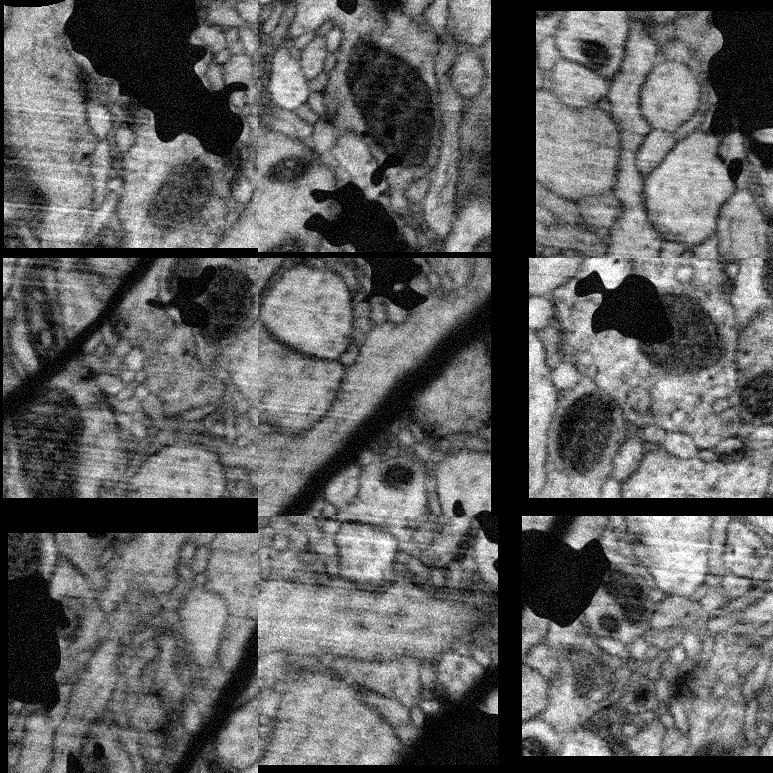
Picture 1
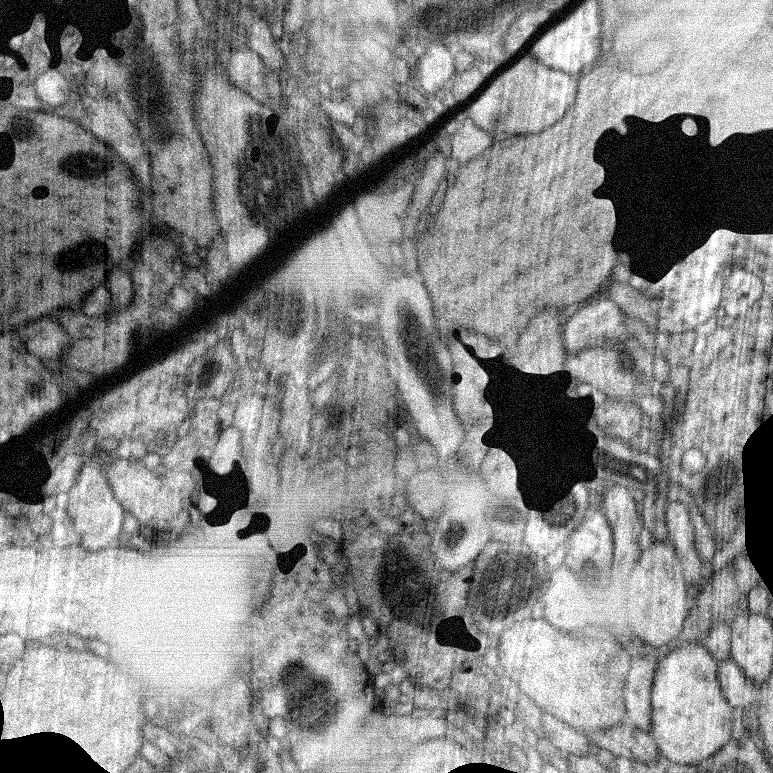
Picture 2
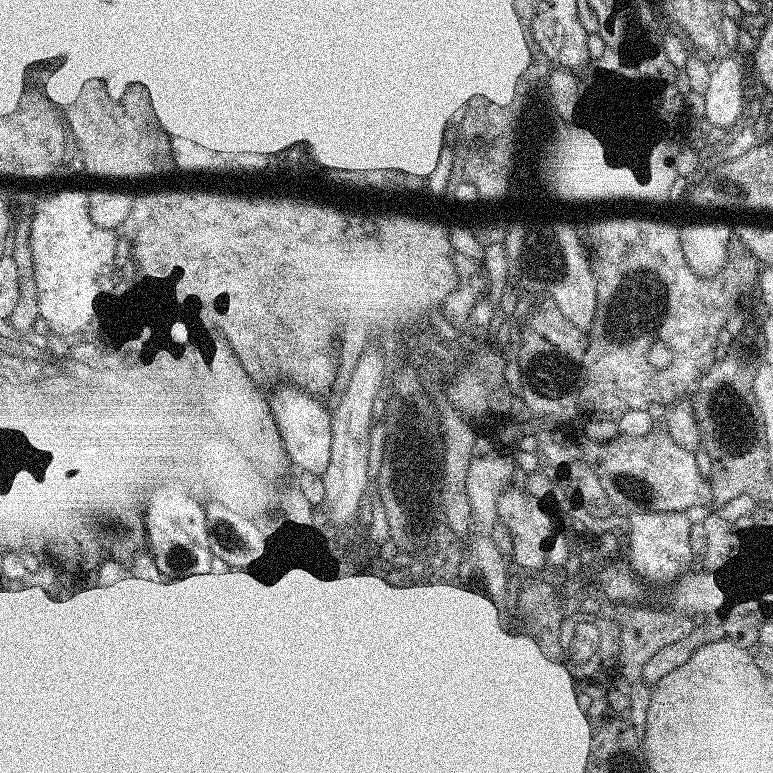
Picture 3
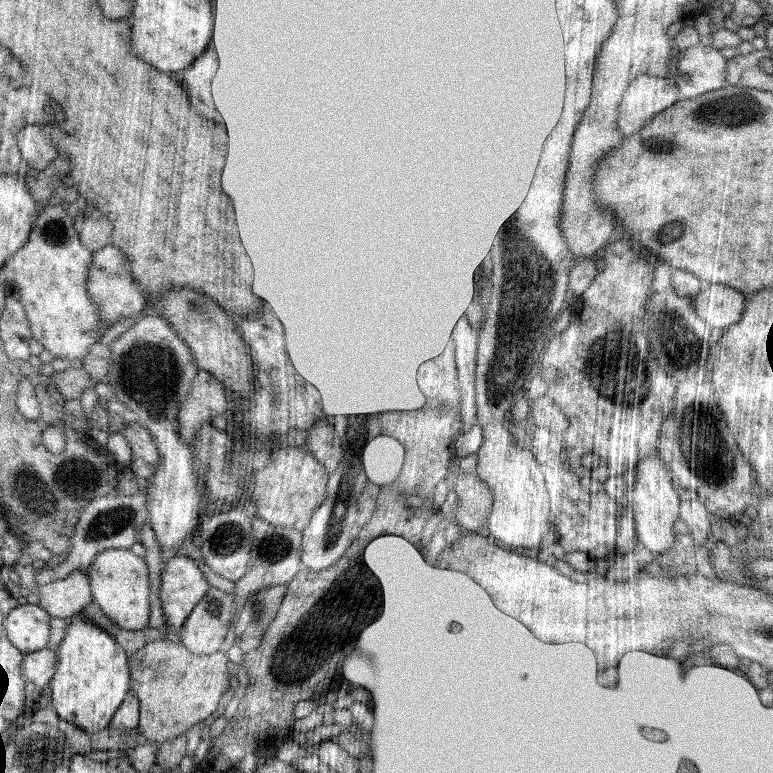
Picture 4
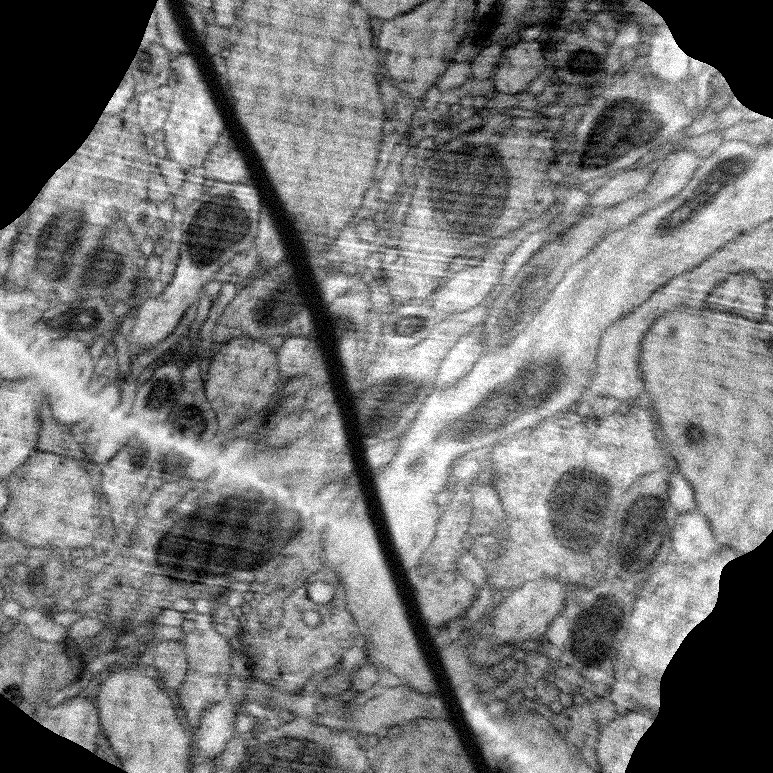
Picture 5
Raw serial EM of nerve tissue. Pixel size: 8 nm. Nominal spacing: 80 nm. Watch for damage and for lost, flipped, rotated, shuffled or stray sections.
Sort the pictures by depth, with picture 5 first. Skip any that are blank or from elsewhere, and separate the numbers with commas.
5, 4, 2, 1, 3

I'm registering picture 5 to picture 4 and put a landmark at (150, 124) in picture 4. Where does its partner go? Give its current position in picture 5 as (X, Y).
(323, 50)

